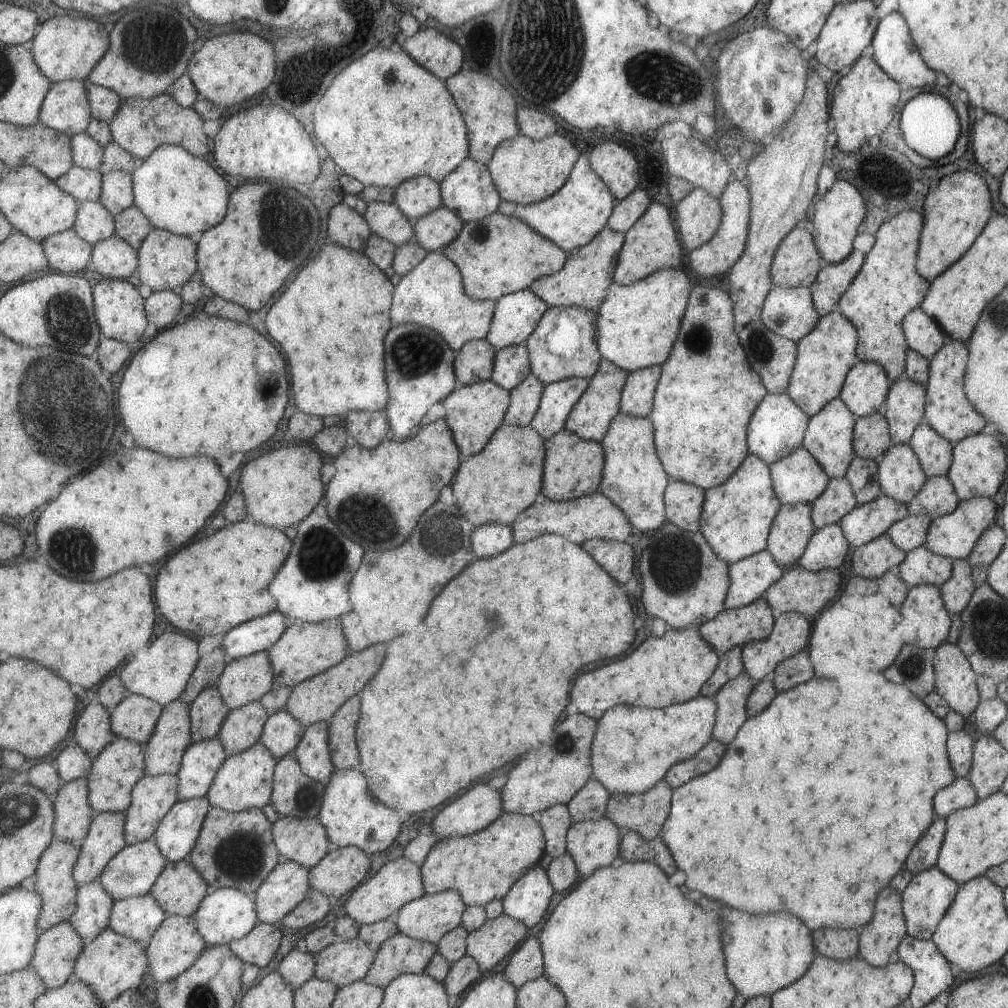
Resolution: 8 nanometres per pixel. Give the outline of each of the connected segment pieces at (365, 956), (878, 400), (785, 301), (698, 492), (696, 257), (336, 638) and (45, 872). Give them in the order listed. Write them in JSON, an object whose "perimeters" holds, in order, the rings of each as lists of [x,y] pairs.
{"perimeters":[[[[360,938],[351,940],[338,940],[316,954],[316,976],[323,980],[334,982],[339,988],[346,987],[354,982],[363,980],[371,970],[376,959],[376,949],[363,942]]],[[[858,360],[845,375],[838,397],[856,418],[881,413],[890,383],[879,364]]],[[[773,286],[765,295],[759,320],[773,334],[796,343],[815,328],[818,317],[807,287]]],[[[668,477],[663,493],[666,522],[684,531],[697,531],[704,490],[698,486]]],[[[731,178],[717,201],[722,215],[716,233],[705,244],[689,252],[689,268],[703,278],[725,274],[744,251],[748,233],[750,192],[747,182]]],[[[342,617],[329,619],[320,623],[299,621],[289,625],[281,640],[268,650],[274,664],[275,680],[284,687],[309,680],[322,672],[337,666],[351,653]]],[[[55,838],[51,846],[43,853],[36,872],[35,891],[43,897],[43,910],[38,925],[41,931],[71,920],[78,907],[80,886],[74,877],[74,868],[78,863],[81,846],[71,841]]]]}

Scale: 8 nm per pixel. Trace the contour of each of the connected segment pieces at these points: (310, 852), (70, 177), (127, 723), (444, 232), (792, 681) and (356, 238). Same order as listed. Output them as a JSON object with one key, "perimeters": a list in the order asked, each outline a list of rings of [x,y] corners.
{"perimeters":[[[[281,817],[274,823],[274,839],[284,860],[297,861],[313,870],[333,850],[333,843],[320,817]]],[[[71,167],[70,172],[60,176],[56,183],[67,194],[71,193],[78,201],[99,201],[102,195],[104,175],[100,170]]],[[[129,693],[112,711],[116,736],[141,743],[146,747],[156,734],[164,706],[148,696]]],[[[445,206],[415,221],[417,240],[428,250],[443,250],[459,238],[466,225],[462,217]]],[[[806,650],[778,662],[770,676],[776,692],[780,693],[807,682],[813,677],[811,664]]],[[[344,202],[330,212],[325,230],[333,243],[362,253],[366,252],[368,240],[373,234],[366,216]]]]}

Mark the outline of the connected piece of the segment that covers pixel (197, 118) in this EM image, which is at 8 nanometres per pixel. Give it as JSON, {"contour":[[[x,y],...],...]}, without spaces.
{"contour":[[[170,92],[152,99],[141,97],[124,99],[110,125],[114,140],[140,162],[149,158],[161,145],[169,144],[182,146],[196,157],[205,157],[209,154],[207,146],[209,136],[205,134],[204,118],[194,107],[185,108],[179,104]]]}

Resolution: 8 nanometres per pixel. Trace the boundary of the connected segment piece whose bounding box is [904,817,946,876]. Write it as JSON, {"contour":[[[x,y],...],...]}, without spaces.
{"contour":[[[935,818],[929,828],[921,835],[921,838],[911,848],[904,862],[911,874],[930,869],[936,864],[938,852],[946,829],[946,819]]]}

